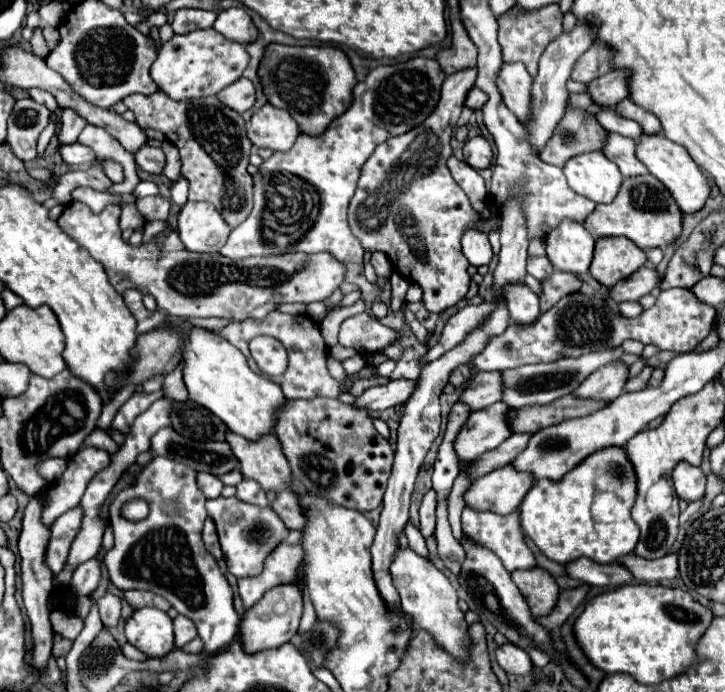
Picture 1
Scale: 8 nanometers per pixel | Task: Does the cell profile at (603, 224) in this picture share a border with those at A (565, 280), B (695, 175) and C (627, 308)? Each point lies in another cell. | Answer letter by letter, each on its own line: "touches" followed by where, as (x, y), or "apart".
A: apart
B: touches (668, 191)
C: apart

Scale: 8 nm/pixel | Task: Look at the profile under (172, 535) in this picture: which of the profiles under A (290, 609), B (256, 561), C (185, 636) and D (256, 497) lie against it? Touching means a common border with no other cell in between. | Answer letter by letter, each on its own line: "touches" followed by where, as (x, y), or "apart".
A: touches (238, 627)
B: touches (206, 507)
C: touches (191, 621)
D: apart

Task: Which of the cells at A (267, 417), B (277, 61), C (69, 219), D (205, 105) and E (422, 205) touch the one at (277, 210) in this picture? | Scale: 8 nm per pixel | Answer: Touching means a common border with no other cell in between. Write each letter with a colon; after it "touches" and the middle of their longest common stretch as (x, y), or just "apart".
A: apart
B: touches (334, 117)
C: touches (283, 253)
D: touches (252, 205)
E: touches (371, 154)

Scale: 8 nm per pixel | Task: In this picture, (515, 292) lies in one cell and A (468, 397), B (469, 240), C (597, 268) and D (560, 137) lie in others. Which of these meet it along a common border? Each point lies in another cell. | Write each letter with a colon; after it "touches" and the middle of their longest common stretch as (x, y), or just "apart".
A: apart
B: apart
C: apart
D: apart

